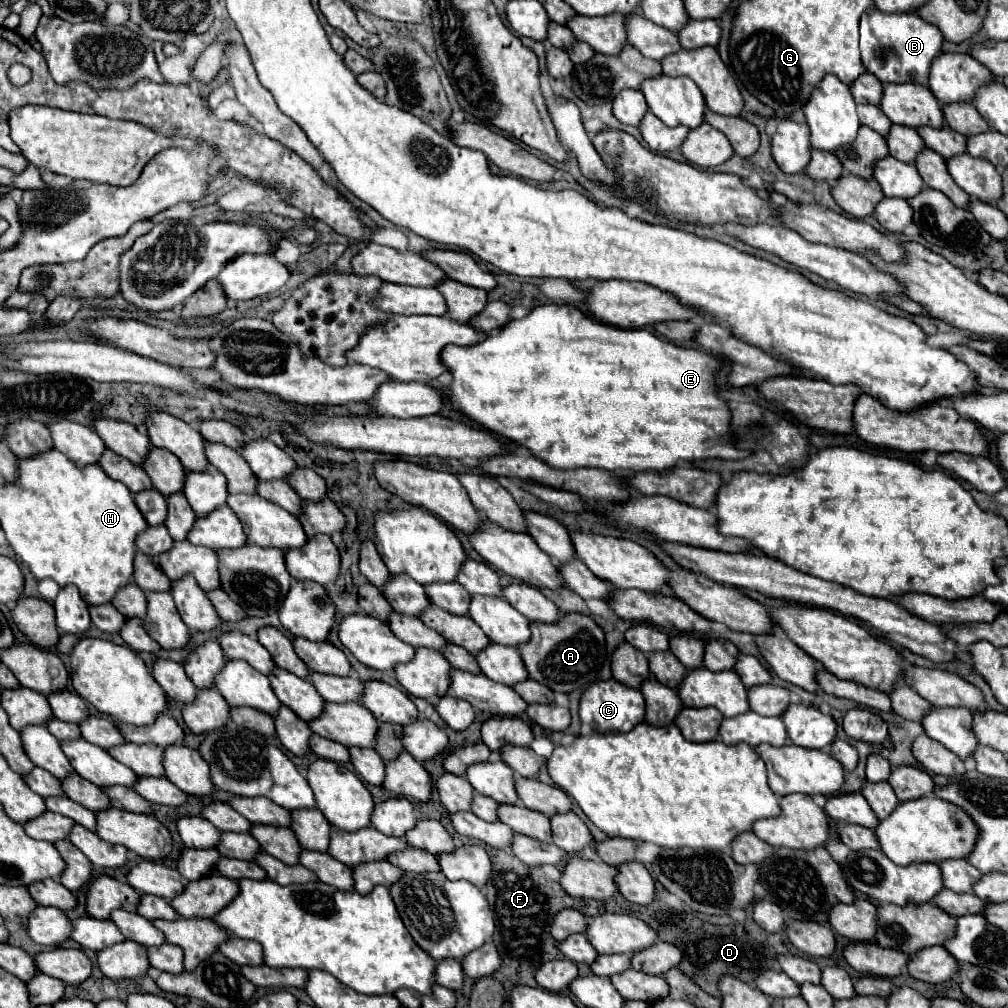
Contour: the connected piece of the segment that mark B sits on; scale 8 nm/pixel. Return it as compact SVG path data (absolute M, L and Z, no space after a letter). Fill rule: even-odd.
M870 7L860 19L862 65L882 83L916 81L920 85L926 85L930 63L940 53L940 45L942 45L940 29L920 19L916 13L884 13L876 7Z

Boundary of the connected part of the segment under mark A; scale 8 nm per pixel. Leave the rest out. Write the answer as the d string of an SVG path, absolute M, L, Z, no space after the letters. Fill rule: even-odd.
M568 613L556 623L532 621L530 631L530 641L518 647L530 679L562 693L584 689L598 679L598 671L606 661L606 641L604 631L590 617L582 613Z

